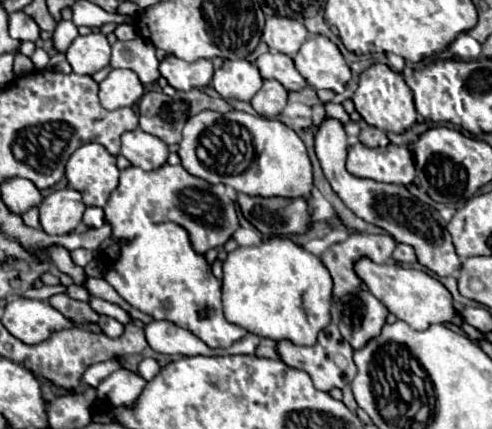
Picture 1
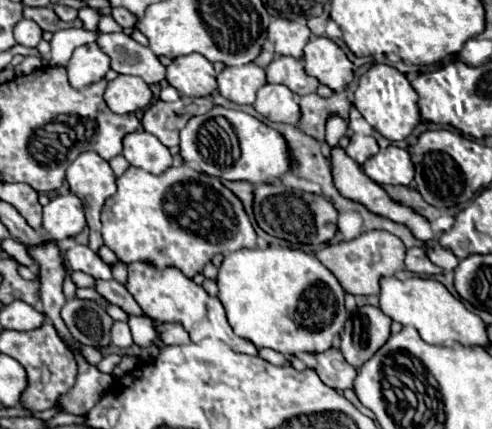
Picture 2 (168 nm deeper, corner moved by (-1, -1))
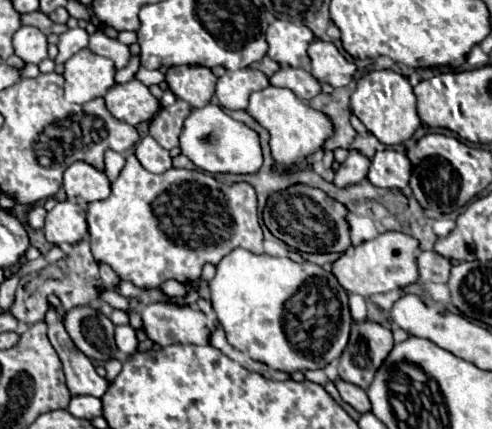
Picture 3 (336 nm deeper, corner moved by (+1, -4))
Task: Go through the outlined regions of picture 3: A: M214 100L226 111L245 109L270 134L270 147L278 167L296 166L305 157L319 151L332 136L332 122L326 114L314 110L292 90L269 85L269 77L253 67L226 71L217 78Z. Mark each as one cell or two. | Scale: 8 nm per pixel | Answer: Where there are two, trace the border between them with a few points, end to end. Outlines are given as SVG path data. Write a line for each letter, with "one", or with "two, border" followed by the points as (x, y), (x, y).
A: two, border (269, 85), (254, 91), (248, 97), (245, 108)

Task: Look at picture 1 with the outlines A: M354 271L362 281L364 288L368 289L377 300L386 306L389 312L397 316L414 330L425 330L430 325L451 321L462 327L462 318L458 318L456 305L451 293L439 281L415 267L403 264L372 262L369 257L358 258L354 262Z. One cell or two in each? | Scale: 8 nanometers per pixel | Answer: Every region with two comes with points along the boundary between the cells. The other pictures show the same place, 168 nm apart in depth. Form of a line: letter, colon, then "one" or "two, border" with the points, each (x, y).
A: one

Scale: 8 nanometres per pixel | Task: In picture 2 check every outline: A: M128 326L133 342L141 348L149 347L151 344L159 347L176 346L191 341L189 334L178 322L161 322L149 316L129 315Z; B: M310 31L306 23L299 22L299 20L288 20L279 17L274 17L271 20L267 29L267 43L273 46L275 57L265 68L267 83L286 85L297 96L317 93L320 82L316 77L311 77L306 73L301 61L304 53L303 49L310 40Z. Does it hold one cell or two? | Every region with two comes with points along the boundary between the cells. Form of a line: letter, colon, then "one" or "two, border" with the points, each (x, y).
A: two, border (152, 319), (152, 325), (155, 328), (161, 345)
B: two, border (275, 54), (293, 56), (300, 60)

